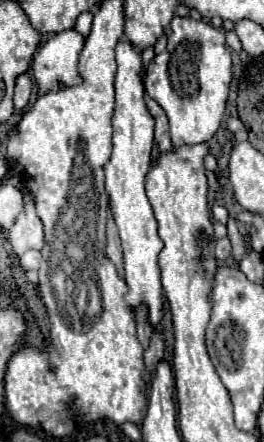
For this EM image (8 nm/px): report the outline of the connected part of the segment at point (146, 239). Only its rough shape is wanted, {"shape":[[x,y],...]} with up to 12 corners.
{"shape":[[117,44],[113,154],[103,166],[127,306],[163,318],[163,242],[145,194],[155,120],[143,60]]}

